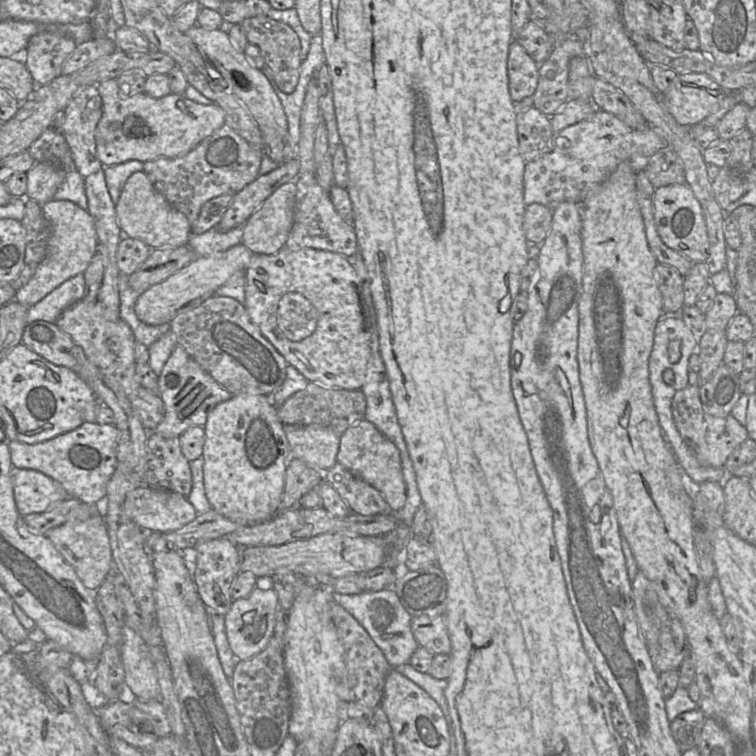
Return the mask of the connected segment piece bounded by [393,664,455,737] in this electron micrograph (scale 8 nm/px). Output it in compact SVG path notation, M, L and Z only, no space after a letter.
M402 664L393 669L403 674L405 677L416 683L425 692L433 698L439 705L447 722L449 737L455 737L454 727L448 711L448 706L445 699L445 689L447 687L447 680L436 679L428 673L420 673L416 671L410 664Z

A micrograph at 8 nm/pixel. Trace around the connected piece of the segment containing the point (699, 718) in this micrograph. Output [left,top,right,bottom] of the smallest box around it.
[670,709,705,752]

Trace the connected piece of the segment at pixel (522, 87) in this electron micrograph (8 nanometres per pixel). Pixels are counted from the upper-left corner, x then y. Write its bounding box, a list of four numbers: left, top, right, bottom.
[507,40,539,102]

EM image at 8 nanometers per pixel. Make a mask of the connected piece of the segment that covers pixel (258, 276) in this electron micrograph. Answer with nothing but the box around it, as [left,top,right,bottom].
[244,247,371,390]

